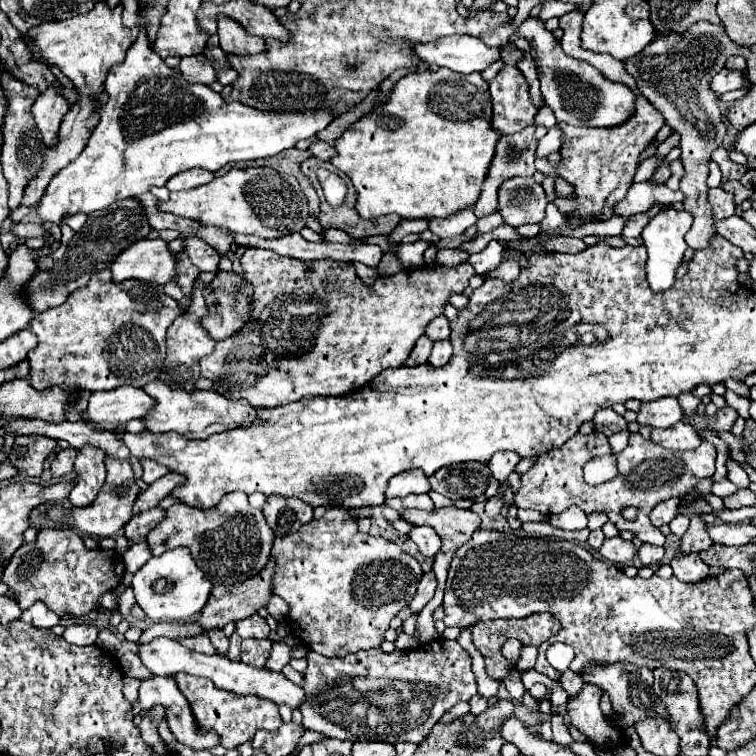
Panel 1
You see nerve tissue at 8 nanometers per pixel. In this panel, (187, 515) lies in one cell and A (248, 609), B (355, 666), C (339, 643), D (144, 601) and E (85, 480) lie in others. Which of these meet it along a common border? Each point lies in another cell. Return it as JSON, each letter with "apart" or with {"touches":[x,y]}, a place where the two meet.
{"A":{"touches":[247,578]},"B":"apart","C":{"touches":[272,545]},"D":{"touches":[192,558]},"E":"apart"}

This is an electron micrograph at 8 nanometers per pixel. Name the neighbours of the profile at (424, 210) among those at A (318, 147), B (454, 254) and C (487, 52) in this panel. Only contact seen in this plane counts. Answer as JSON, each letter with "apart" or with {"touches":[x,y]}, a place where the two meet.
{"A":{"touches":[336,152]},"B":"apart","C":{"touches":[455,70]}}

